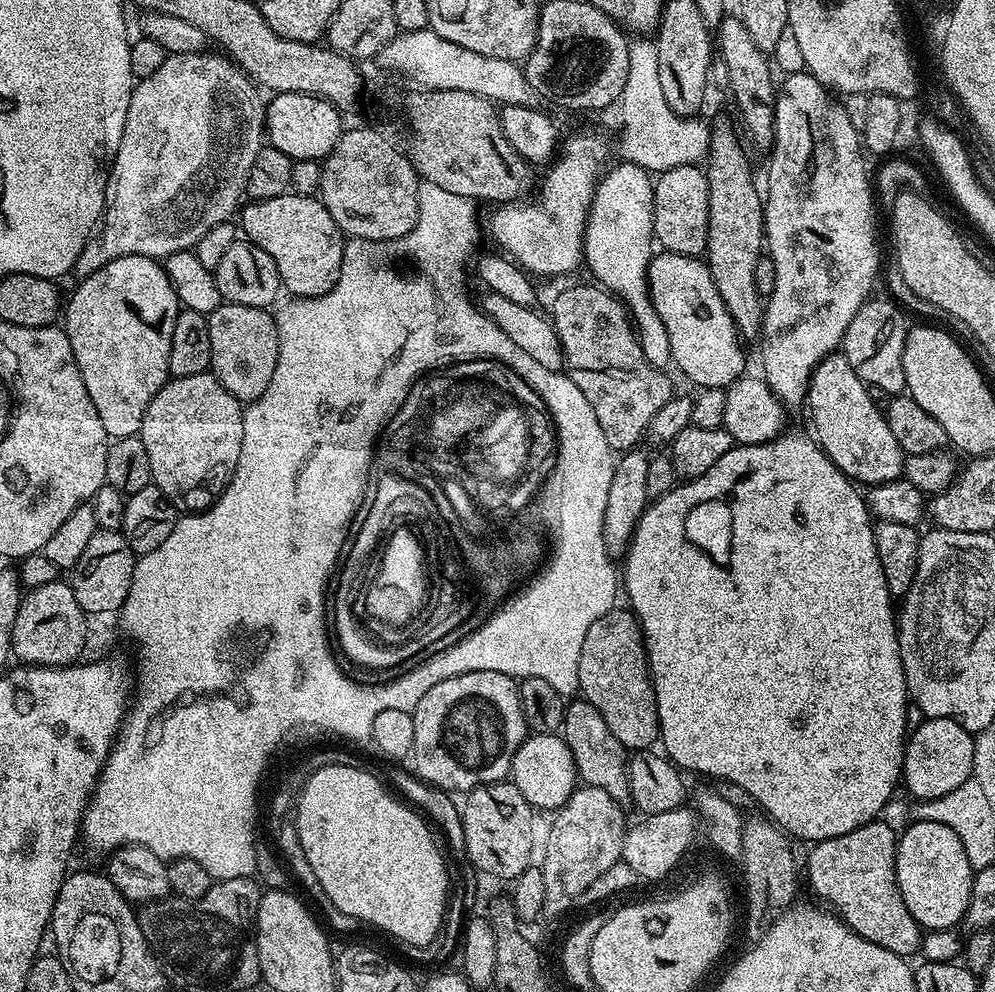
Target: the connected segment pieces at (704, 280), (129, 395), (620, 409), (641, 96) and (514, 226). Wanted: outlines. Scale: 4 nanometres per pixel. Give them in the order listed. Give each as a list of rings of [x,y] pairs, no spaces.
[[[661,251],[653,255],[649,262],[648,284],[652,302],[670,338],[671,363],[675,367],[680,367],[680,372],[686,379],[693,380],[700,388],[727,389],[729,384],[745,375],[743,348],[745,345],[742,343],[740,333],[736,331],[736,323],[730,318],[722,302],[722,294],[718,294],[718,286],[714,286],[714,278],[703,259]]]
[[[151,256],[114,258],[106,262],[102,270],[83,277],[79,283],[72,297],[69,300],[67,297],[62,327],[70,338],[82,382],[86,382],[90,402],[94,402],[94,410],[98,410],[98,418],[102,418],[109,438],[137,435],[150,402],[170,379],[170,337],[174,335],[174,322],[182,310],[181,302],[164,273],[163,263]]]
[[[589,283],[590,284],[572,284],[569,288],[562,289],[552,300],[550,319],[553,326],[556,327],[556,333],[558,334],[560,345],[564,351],[564,368],[566,369],[566,374],[572,379],[574,386],[578,386],[578,390],[582,390],[582,394],[586,394],[586,402],[590,402],[590,406],[594,410],[594,415],[598,418],[598,426],[602,426],[602,435],[606,438],[606,442],[610,447],[612,447],[613,453],[623,454],[641,443],[640,435],[643,437],[645,433],[647,433],[648,424],[654,418],[654,414],[658,414],[658,410],[662,410],[662,406],[666,406],[666,402],[672,399],[674,389],[672,389],[671,382],[664,377],[665,373],[661,371],[661,369],[652,366],[650,362],[643,357],[628,308],[607,289],[597,286],[595,283]]]
[[[633,39],[628,53],[630,70],[626,73],[626,86],[618,101],[618,109],[624,115],[624,141],[620,144],[620,156],[651,174],[687,164],[699,165],[708,154],[709,125],[704,125],[700,118],[679,116],[670,110],[670,102],[666,102],[666,97],[662,95],[662,81],[658,78],[658,54],[651,39]]]
[[[580,132],[567,140],[568,137],[563,141],[558,155],[547,165],[548,173],[545,174],[541,184],[539,181],[531,198],[493,207],[492,217],[486,220],[487,235],[489,232],[493,242],[501,248],[497,249],[507,259],[519,264],[525,272],[536,278],[564,276],[567,272],[574,271],[576,267],[581,267],[584,259],[584,231],[587,226],[588,211],[592,206],[596,186],[605,171],[604,163],[608,160],[608,140],[600,132]]]

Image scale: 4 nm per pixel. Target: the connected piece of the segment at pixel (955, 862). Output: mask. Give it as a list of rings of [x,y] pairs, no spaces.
[[[913,819],[912,825],[905,832],[899,833],[896,842],[896,885],[902,894],[902,902],[906,902],[906,910],[920,923],[921,929],[931,930],[934,928],[955,929],[966,914],[966,906],[970,902],[972,893],[972,878],[974,869],[970,859],[963,849],[961,838],[954,834],[950,826],[942,822]]]

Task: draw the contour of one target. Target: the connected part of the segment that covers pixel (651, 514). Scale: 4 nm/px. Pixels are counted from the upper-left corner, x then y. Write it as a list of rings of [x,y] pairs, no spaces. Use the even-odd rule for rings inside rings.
[[[796,432],[793,436],[781,434],[768,444],[742,444],[733,446],[706,474],[702,474],[697,480],[684,480],[677,483],[675,488],[671,488],[665,496],[655,497],[640,515],[640,520],[636,523],[635,530],[632,531],[632,538],[628,541],[628,551],[622,557],[622,592],[628,595],[627,607],[640,624],[640,632],[644,635],[644,649],[648,655],[648,675],[652,677],[652,689],[656,695],[656,709],[658,710],[658,722],[660,723],[659,743],[664,743],[662,747],[663,755],[667,756],[677,769],[685,773],[697,772],[700,776],[713,776],[716,782],[742,786],[746,794],[757,804],[765,808],[763,811],[789,837],[797,836],[800,840],[815,842],[818,840],[829,840],[838,838],[842,834],[850,834],[850,830],[858,830],[858,826],[868,824],[881,815],[880,811],[888,804],[888,799],[892,796],[896,784],[901,783],[904,770],[904,745],[906,743],[906,729],[908,724],[908,708],[910,709],[910,697],[906,686],[906,674],[902,666],[902,654],[900,653],[900,637],[898,635],[898,616],[892,612],[894,597],[888,592],[886,578],[882,574],[882,566],[878,562],[878,550],[876,549],[876,534],[874,531],[874,520],[868,511],[865,497],[861,489],[843,472],[835,462],[824,453],[823,448],[811,435],[803,436]]]

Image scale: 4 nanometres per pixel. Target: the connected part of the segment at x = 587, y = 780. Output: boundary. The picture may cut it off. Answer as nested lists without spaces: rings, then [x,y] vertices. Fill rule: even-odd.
[[[576,698],[565,707],[562,735],[566,746],[570,746],[570,754],[576,763],[579,779],[587,787],[606,790],[610,798],[621,802],[629,799],[625,749],[622,742],[618,742],[618,738],[610,734],[610,726],[606,726],[602,714],[598,714],[598,710],[590,701]]]

